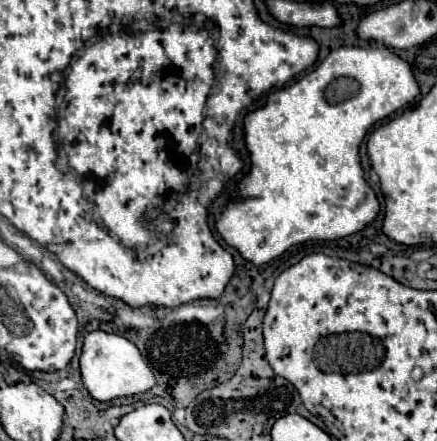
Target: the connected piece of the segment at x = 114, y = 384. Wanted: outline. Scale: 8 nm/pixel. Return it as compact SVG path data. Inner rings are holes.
M102 330L90 332L84 338L82 344L82 356L80 356L80 370L82 370L82 382L90 396L98 402L110 402L116 398L126 398L134 394L142 394L154 388L156 380L150 370L150 366L144 362L140 350L118 334L108 334Z

